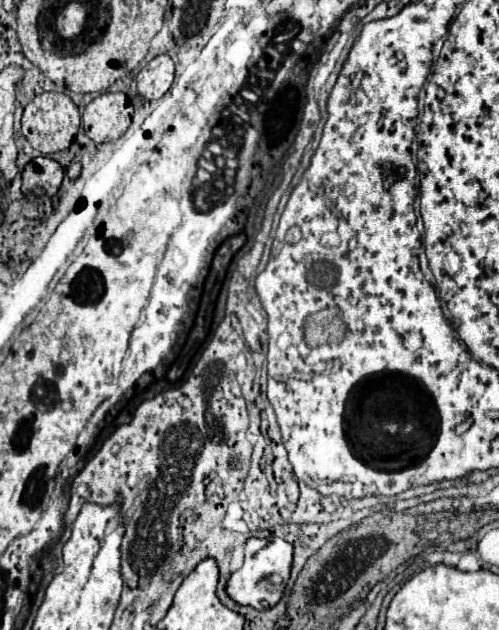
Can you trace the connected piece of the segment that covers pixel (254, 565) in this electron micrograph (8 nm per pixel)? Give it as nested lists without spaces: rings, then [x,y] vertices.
[[[274,536],[272,538],[250,538],[246,542],[244,566],[230,576],[230,582],[226,588],[230,598],[234,598],[238,604],[246,604],[258,610],[276,606],[290,580],[292,554],[294,554],[294,546],[286,542],[284,538],[274,538]]]

